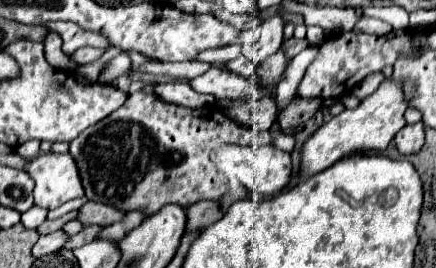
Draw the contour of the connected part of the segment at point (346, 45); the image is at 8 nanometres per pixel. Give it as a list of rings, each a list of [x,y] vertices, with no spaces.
[[[355,31],[333,32],[321,43],[315,61],[307,67],[303,81],[299,83],[297,89],[297,97],[319,97],[319,99],[343,97],[345,93],[351,93],[353,87],[357,87],[357,83],[363,81],[369,73],[393,65],[397,53],[411,53],[411,49],[413,39],[405,31],[393,31],[381,37]]]

